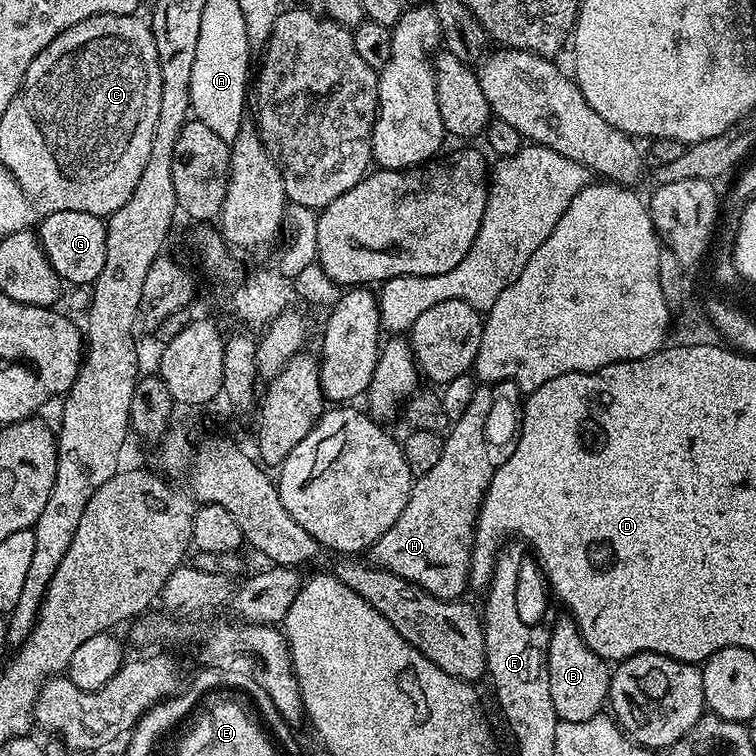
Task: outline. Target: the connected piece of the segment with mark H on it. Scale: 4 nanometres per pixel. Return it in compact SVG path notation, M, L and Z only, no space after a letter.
M479 385L462 417L451 423L437 465L413 481L411 496L397 522L368 550L371 563L406 578L443 600L461 599L468 590L476 520L495 472L485 436L493 402L489 385Z

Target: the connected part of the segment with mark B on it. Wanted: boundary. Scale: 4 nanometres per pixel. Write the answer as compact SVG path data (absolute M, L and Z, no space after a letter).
M571 615L551 625L548 634L548 669L550 670L550 699L554 702L557 721L586 722L590 718L601 715L610 690L609 661L603 660L582 638L576 621Z

